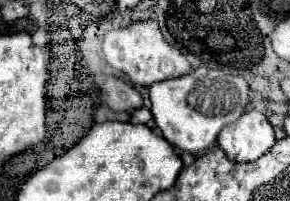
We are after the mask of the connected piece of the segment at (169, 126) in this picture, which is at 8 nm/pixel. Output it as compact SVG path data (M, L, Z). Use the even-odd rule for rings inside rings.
M206 64L190 70L184 76L154 82L150 86L150 100L152 100L152 116L162 130L162 136L176 148L202 154L206 148L214 144L220 134L220 128L236 122L250 106L250 82L244 76L224 74L214 76L214 70Z

